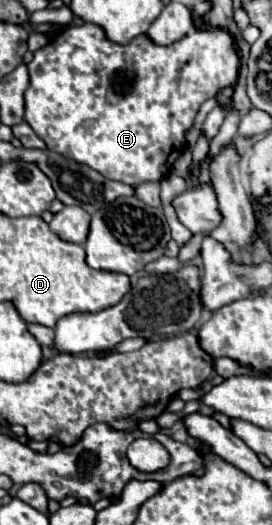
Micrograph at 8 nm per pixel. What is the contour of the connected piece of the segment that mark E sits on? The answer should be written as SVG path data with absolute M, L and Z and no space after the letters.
M83 23L83 25L71 25L71 27L55 33L53 39L45 47L35 51L35 57L29 63L29 75L31 75L31 85L25 91L25 119L33 127L33 131L45 141L47 149L57 151L63 157L73 159L77 163L83 163L83 165L99 171L107 179L121 181L121 183L127 183L127 185L133 187L133 185L139 185L139 183L145 183L145 181L161 181L161 177L165 177L165 173L169 173L169 167L171 167L175 155L179 155L185 147L185 133L193 127L193 121L197 117L197 111L199 111L201 103L215 97L223 87L229 87L237 81L239 53L237 53L233 37L223 29L203 29L203 31L185 35L177 43L171 43L171 45L163 47L163 45L151 43L151 39L147 39L147 35L137 35L127 45L111 43L107 39L103 27L99 27L95 23Z

